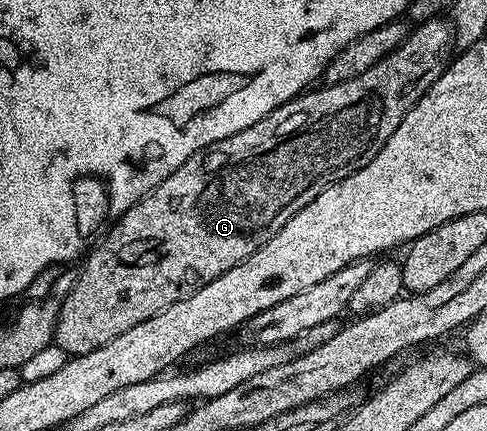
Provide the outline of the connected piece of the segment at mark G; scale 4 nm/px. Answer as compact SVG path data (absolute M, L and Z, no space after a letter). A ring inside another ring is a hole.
M445 16L433 17L415 24L410 30L408 39L404 43L400 43L400 47L396 47L396 51L392 51L384 59L380 59L380 63L376 63L376 67L368 67L368 71L356 75L356 79L344 79L344 83L336 83L335 85L323 84L322 89L318 89L319 87L311 88L298 97L293 97L288 103L276 107L276 111L264 115L264 119L260 119L260 123L252 123L252 127L244 127L244 131L236 131L236 135L228 135L228 139L220 139L216 143L193 153L181 167L172 171L172 175L168 175L168 179L164 179L164 183L156 186L148 196L141 197L124 216L113 222L109 232L89 250L88 256L81 262L81 264L83 263L82 270L77 270L74 285L70 288L70 293L60 307L60 315L54 328L53 344L59 345L65 353L75 357L82 357L88 351L96 351L96 347L104 347L104 343L112 343L112 339L116 339L116 335L124 335L124 331L136 327L136 323L144 323L144 319L152 319L160 311L172 307L172 303L180 301L184 297L190 297L200 287L212 283L212 279L224 275L224 271L228 271L239 265L244 259L248 259L248 255L252 255L257 249L264 247L264 243L268 243L268 239L272 239L272 235L276 235L276 231L280 231L280 227L284 227L284 223L288 223L288 219L292 219L292 215L296 215L296 211L308 207L308 203L312 203L312 199L316 199L316 195L320 195L320 191L324 191L329 185L335 185L340 179L360 171L360 167L364 167L368 163L372 163L372 159L376 159L376 151L380 147L384 147L384 143L388 143L388 135L392 135L392 131L396 131L396 127L400 127L400 119L404 119L404 115L408 115L411 107L426 94L428 87L432 87L432 83L436 83L436 79L440 79L440 75L446 70L447 64L451 60L452 52L450 53L450 49L452 50L453 45L454 30Z

